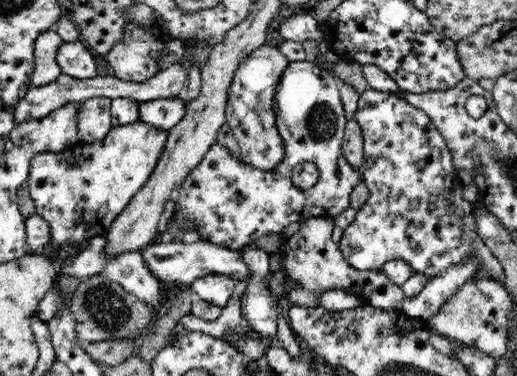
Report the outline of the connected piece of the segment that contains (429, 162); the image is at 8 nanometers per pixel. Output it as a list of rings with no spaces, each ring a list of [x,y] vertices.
[[[368,87],[359,96],[354,119],[357,120],[363,134],[364,160],[361,172],[362,179],[369,188],[370,196],[369,199],[357,209],[354,220],[343,229],[343,238],[339,241],[339,248],[347,263],[350,263],[351,267],[360,272],[373,272],[377,269],[382,269],[389,261],[403,259],[403,261],[411,263],[413,273],[423,274],[431,280],[432,278],[443,274],[452,266],[463,263],[464,260],[471,258],[476,253],[473,243],[478,236],[477,232],[475,232],[475,216],[473,216],[475,205],[463,198],[464,185],[461,183],[461,180],[459,180],[455,166],[453,166],[453,156],[451,156],[451,152],[449,152],[449,147],[445,145],[445,138],[441,136],[441,132],[437,130],[435,124],[431,121],[431,118],[425,114],[425,111],[409,104],[409,102],[407,102],[400,94],[377,91]]]

